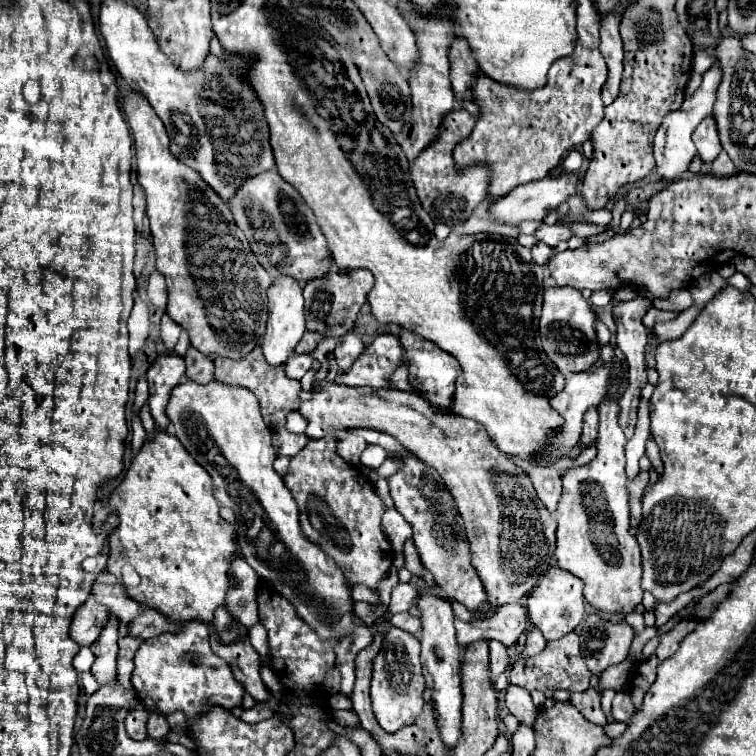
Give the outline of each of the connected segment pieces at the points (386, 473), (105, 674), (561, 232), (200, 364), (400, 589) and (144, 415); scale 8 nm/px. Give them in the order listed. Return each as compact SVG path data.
M387 457L377 471L380 476L389 478L390 476L395 474L395 472L397 472L397 470L399 470L401 466L403 466L403 462L401 462L401 460L393 460Z
M113 618L105 626L99 640L91 646L91 650L95 654L95 662L93 662L91 672L93 672L99 686L113 686L117 682L117 668L115 668L117 638L119 638L119 622L115 622L115 618Z
M543 224L537 232L535 232L535 238L551 248L555 248L561 240L569 240L573 236L573 230L569 226L561 226L561 224L553 224L553 226L547 226Z
M189 348L185 354L185 378L205 384L213 380L213 360L203 356L201 352L197 352L195 348Z
M397 584L397 588L391 594L391 602L389 602L389 614L395 612L409 612L409 608L417 602L419 594L417 588L413 584Z
M147 403L144 404L139 416L142 421L143 428L145 428L145 432L147 432L147 440L149 440L157 428L155 428L155 423L149 412L149 406L147 406Z

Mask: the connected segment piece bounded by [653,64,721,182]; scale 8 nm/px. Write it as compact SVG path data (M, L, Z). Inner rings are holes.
M713 64L705 74L703 74L703 82L699 86L699 90L695 90L695 94L685 100L681 104L679 110L667 114L667 118L663 118L663 124L659 126L657 134L655 134L655 144L653 144L653 152L655 152L655 160L657 160L657 176L663 182L673 182L679 180L681 174L689 168L693 156L697 154L695 144L691 140L693 130L699 126L699 122L703 118L707 118L707 114L711 114L713 110L713 102L715 102L715 90L721 82L721 68L717 64Z

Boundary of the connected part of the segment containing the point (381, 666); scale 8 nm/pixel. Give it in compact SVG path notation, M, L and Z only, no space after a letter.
M387 622L387 626L389 626L389 632L387 632L387 636L385 636L385 642L383 642L383 646L381 646L381 650L379 650L379 654L377 654L377 658L373 660L373 680L371 680L371 702L373 702L373 714L375 714L375 720L379 722L379 726L385 730L385 732L389 732L389 734L393 734L393 732L397 732L397 730L401 730L403 726L409 726L409 724L413 724L415 722L415 718L421 714L421 710L423 710L423 704L425 704L425 700L423 700L423 690L425 690L425 678L423 678L423 672L421 672L421 662L419 662L419 652L421 652L421 644L419 644L419 640L413 636L413 634L409 634L409 632L403 632L403 630L399 630L399 628L395 628L395 626L391 626L389 622Z

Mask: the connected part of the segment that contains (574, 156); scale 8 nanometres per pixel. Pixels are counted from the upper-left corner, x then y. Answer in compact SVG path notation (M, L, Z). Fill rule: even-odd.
M571 150L563 160L563 166L567 172L577 172L583 162L584 156L577 150Z

